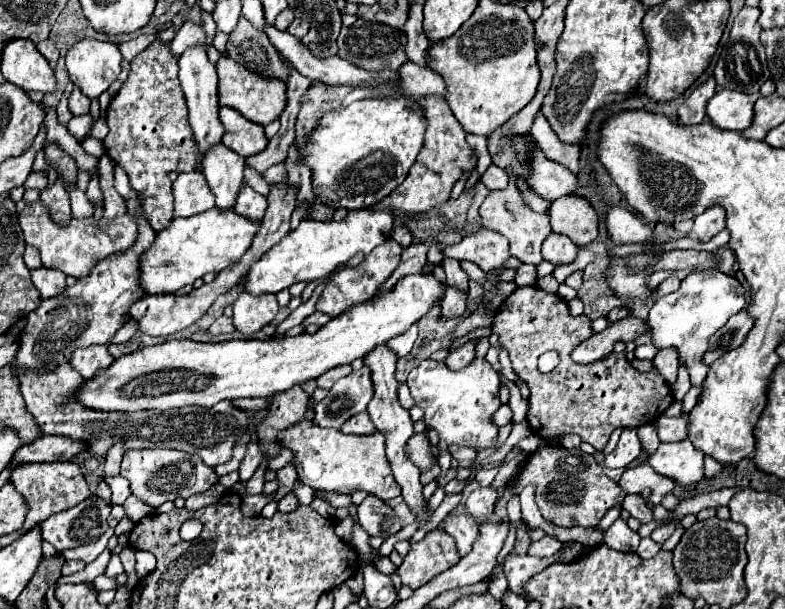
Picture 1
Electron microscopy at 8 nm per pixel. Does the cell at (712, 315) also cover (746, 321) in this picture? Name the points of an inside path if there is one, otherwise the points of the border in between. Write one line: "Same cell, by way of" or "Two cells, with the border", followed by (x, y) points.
Two cells, with the border (709, 366), (702, 362), (702, 356), (707, 352), (710, 338), (721, 327), (724, 327), (733, 315), (745, 309)

